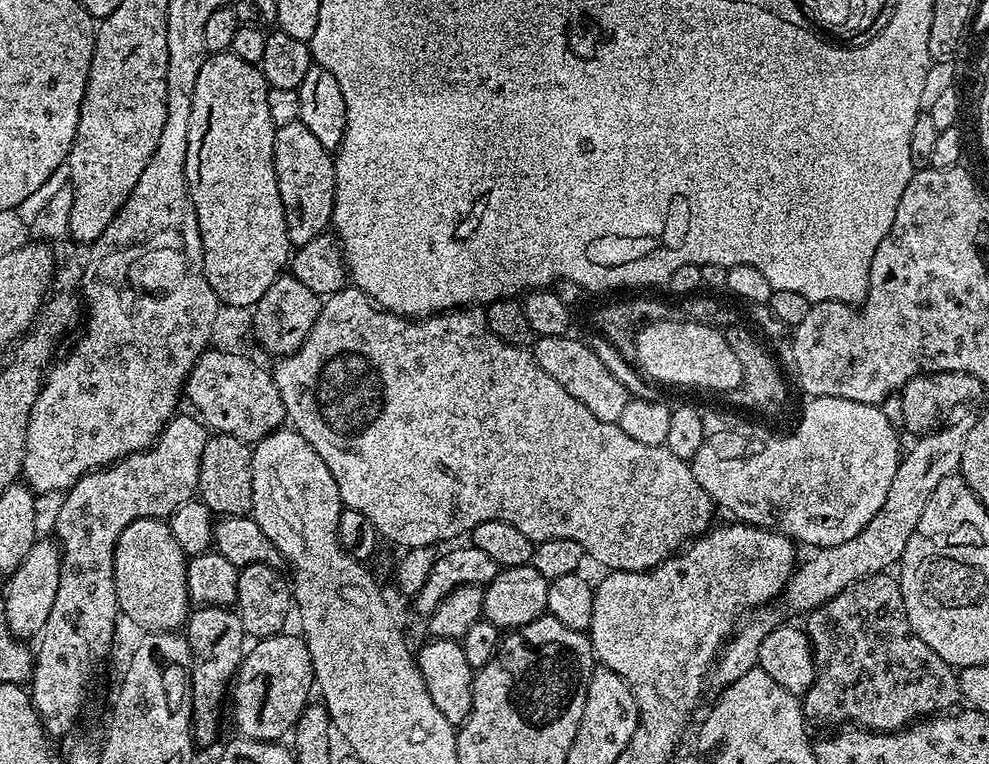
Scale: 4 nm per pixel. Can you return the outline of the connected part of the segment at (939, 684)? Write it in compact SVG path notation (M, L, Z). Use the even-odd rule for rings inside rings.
M879 572L862 578L842 594L834 594L822 607L807 613L806 631L812 644L812 660L816 663L814 682L802 697L804 719L812 724L859 726L869 732L897 732L909 724L951 709L961 703L960 677L922 638L914 634L906 618L900 593L900 582L895 575Z

